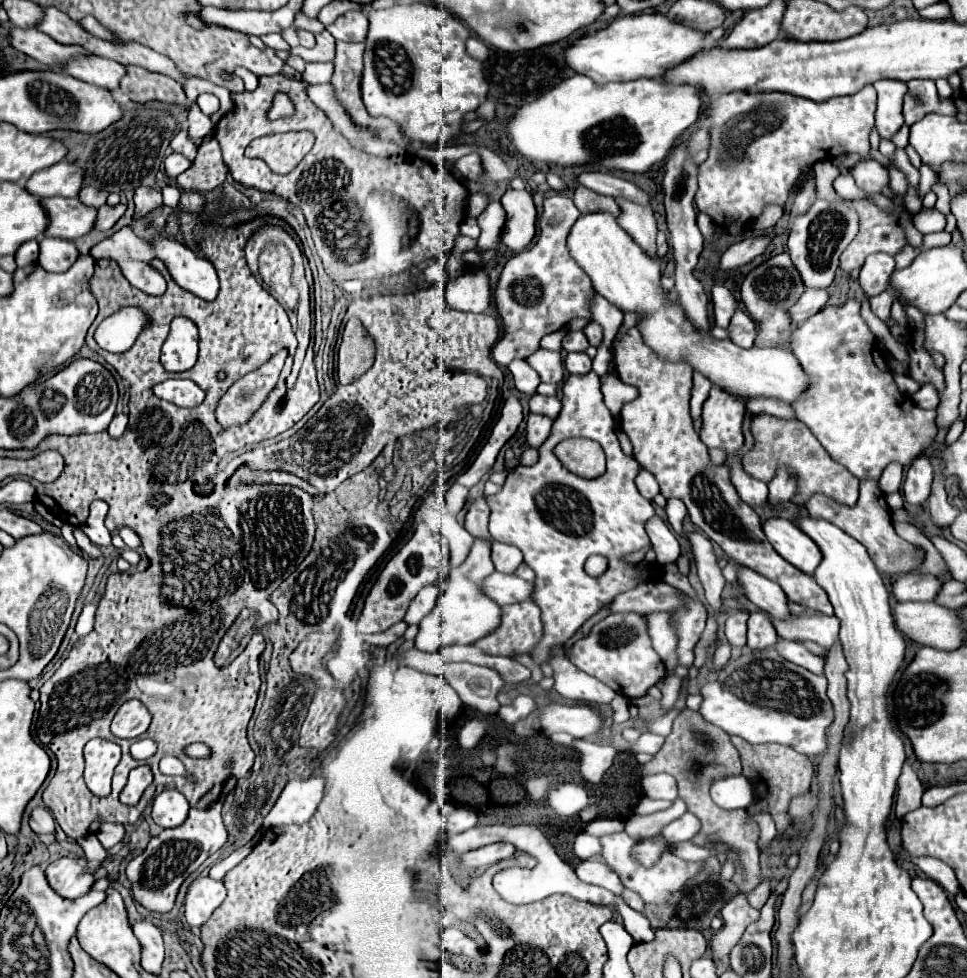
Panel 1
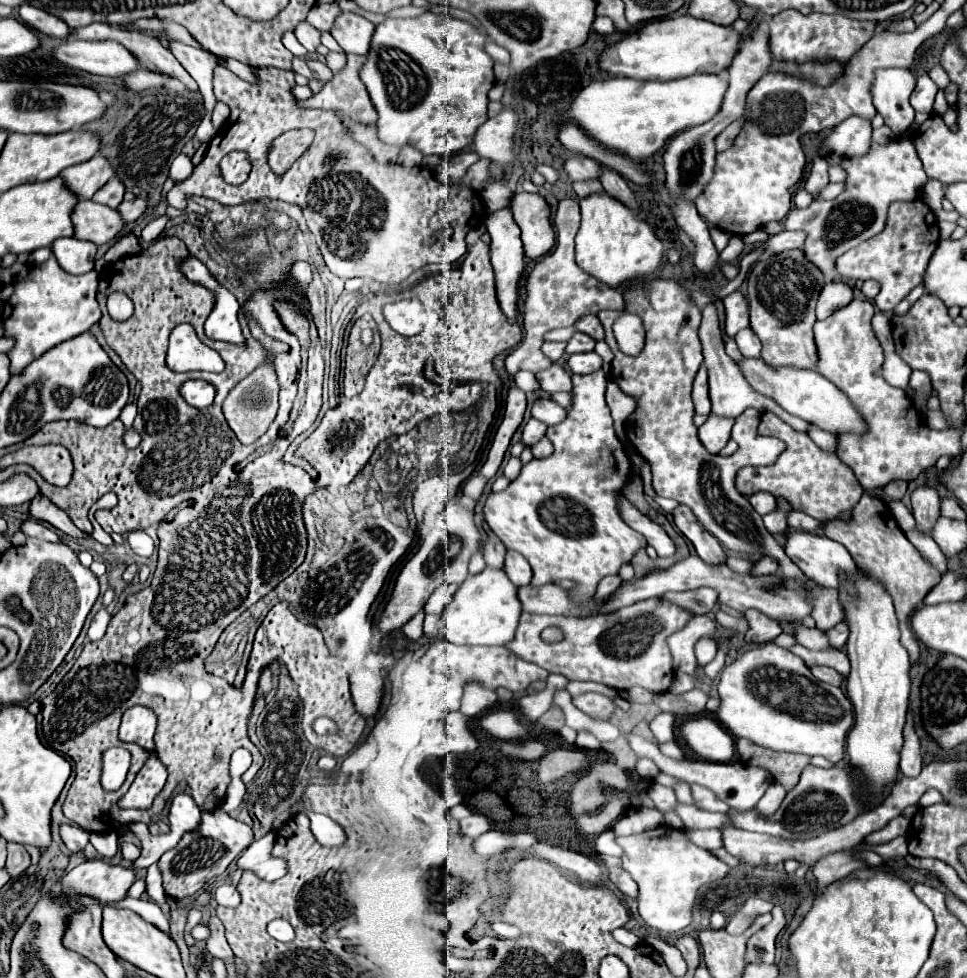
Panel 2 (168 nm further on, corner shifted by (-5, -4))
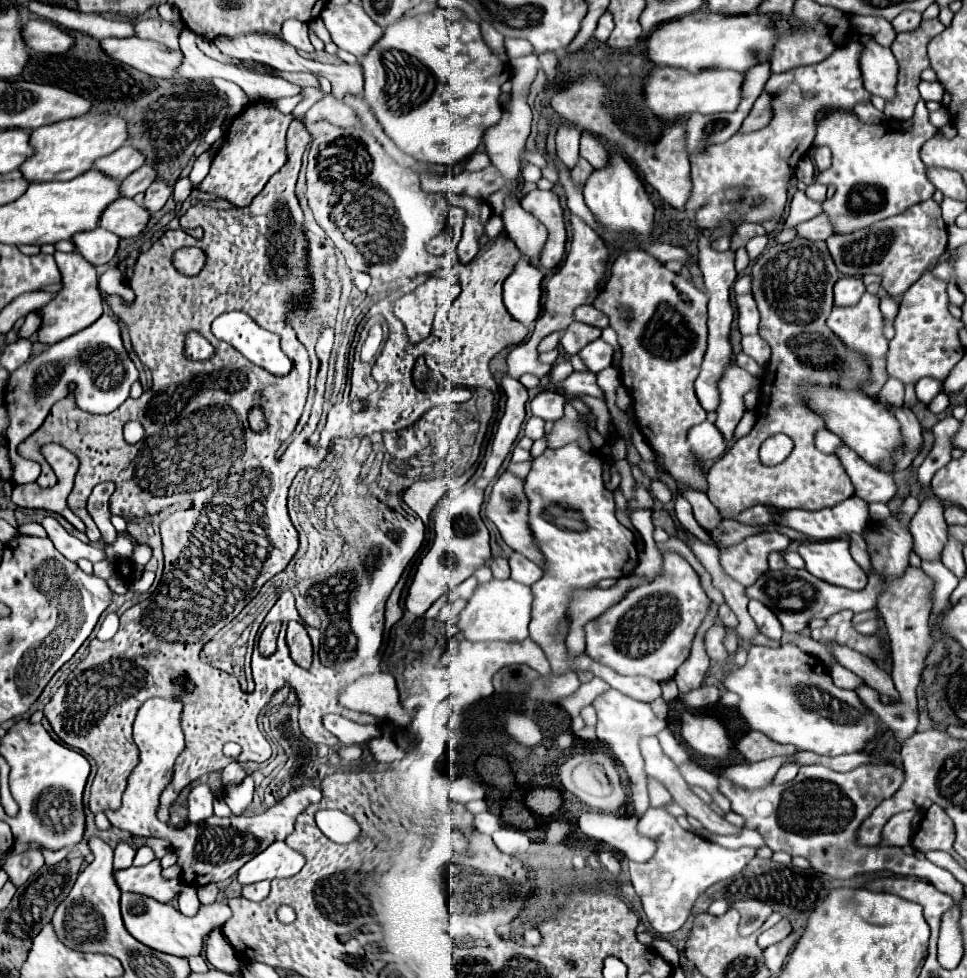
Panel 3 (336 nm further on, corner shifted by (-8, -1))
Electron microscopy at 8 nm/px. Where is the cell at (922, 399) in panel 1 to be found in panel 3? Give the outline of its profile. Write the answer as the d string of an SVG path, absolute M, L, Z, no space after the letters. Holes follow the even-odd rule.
M940 392L940 394L928 404L928 410L934 412L934 414L942 414L942 412L948 408L948 404L950 404L950 402L948 402L948 396L946 396L944 392Z

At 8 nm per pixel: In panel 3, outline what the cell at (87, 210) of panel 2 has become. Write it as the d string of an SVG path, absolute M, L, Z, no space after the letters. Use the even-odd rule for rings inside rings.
M120 198L106 208L100 226L120 238L136 238L144 232L148 220L150 212L142 204L136 204L132 198Z

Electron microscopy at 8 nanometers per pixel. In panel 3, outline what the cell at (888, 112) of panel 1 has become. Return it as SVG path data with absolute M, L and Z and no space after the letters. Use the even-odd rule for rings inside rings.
M868 38L862 44L862 56L860 56L860 70L864 78L864 88L870 94L892 98L896 90L896 76L898 76L898 64L890 48L880 46L874 38Z

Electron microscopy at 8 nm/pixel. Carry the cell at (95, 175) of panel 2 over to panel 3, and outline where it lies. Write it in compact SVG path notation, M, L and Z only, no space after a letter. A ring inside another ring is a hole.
M124 144L110 156L104 156L102 160L98 160L94 168L108 176L114 176L116 180L124 180L134 170L144 166L144 162L146 162L146 156L142 152L138 152L138 148L134 148L132 144Z

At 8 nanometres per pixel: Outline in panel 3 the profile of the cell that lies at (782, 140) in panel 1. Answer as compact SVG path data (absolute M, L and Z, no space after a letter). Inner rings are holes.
M850 42L844 44L842 48L836 48L834 54L830 54L826 60L814 64L814 66L806 66L806 68L794 68L782 74L772 74L770 80L766 82L766 90L770 94L774 94L774 118L770 120L770 124L762 130L756 132L736 132L730 140L722 142L722 144L712 144L710 148L706 148L706 152L700 152L698 156L690 156L690 180L694 184L690 200L686 202L686 212L694 212L700 206L706 204L706 200L722 188L730 188L730 186L746 186L748 192L744 196L744 200L740 200L740 206L730 214L730 220L738 220L744 218L746 222L762 222L768 220L776 214L780 214L786 206L786 188L788 188L788 180L798 164L798 160L808 152L808 148L812 146L812 140L816 136L816 114L824 112L824 110L852 110L852 106L856 102L868 102L870 94L864 90L862 84L862 74L860 74L860 66L858 66L858 58L860 58L860 50L862 44L860 42ZM754 196L764 196L764 204L760 206L752 206L752 198Z

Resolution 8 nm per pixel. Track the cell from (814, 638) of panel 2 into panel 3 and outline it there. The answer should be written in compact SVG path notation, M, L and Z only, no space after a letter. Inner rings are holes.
M828 644L836 656L836 660L852 670L854 674L858 674L870 688L878 690L880 694L886 694L894 700L894 704L898 702L898 690L894 688L894 682L890 678L890 674L878 666L874 660L870 660L868 656L864 654L858 654L856 650L850 650L850 648L844 648L844 646L838 646L838 644Z

